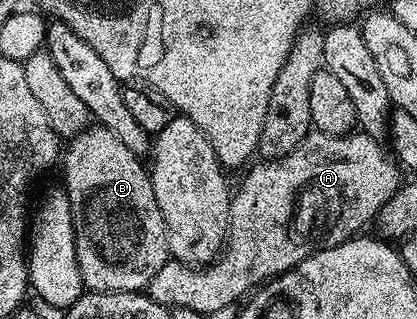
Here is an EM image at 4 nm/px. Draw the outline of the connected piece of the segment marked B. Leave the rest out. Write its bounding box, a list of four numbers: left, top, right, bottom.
[60,124,168,292]

